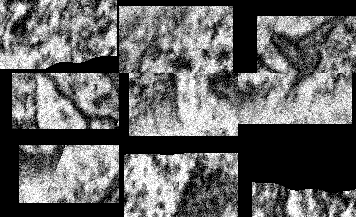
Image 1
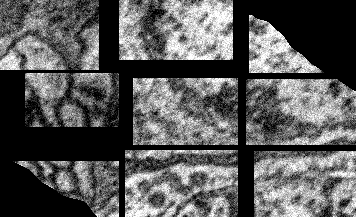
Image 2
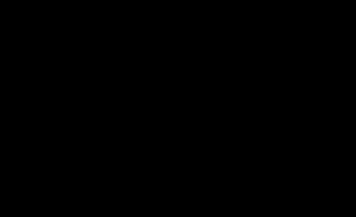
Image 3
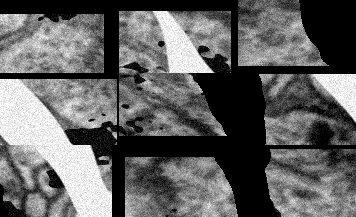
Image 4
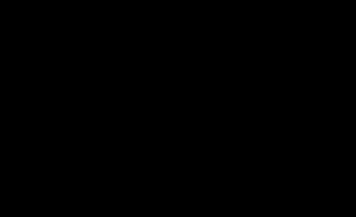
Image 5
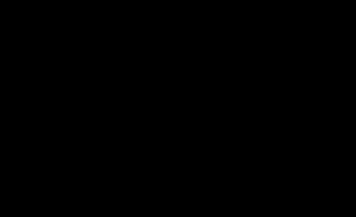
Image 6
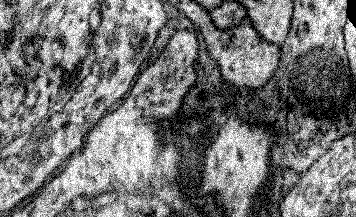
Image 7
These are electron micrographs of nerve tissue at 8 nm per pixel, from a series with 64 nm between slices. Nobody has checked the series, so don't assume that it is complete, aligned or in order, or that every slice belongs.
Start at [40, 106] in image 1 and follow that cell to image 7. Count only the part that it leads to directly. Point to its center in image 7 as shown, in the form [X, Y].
[268, 0]

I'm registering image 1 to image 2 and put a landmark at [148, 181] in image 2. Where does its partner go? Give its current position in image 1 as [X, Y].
[345, 30]

